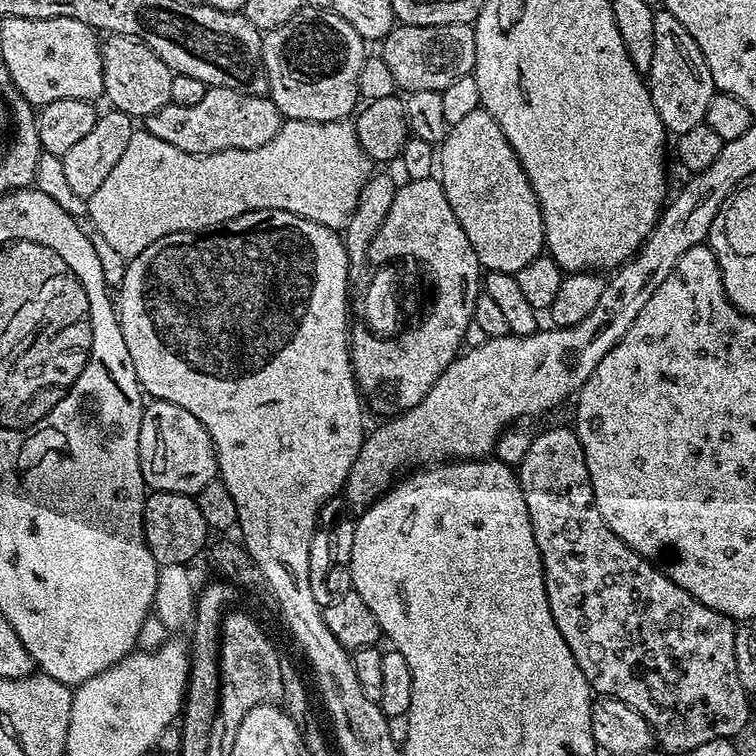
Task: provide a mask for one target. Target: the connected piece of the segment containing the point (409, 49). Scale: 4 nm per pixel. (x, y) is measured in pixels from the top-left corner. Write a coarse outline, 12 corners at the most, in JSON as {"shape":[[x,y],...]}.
{"shape":[[397,23],[382,41],[397,89],[473,75],[472,24]]}

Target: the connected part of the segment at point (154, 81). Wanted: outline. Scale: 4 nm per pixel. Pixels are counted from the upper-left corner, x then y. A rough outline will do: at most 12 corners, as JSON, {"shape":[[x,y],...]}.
{"shape":[[133,36],[103,37],[104,96],[143,118],[172,103],[173,71]]}

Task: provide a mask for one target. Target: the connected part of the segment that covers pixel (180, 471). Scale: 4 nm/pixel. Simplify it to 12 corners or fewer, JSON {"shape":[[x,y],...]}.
{"shape":[[153,399],[138,458],[152,492],[195,497],[217,479],[202,422]]}

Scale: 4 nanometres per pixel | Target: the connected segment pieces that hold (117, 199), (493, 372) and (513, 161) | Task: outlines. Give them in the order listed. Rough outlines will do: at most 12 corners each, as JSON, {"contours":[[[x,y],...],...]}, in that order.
{"contours":[[[348,120],[186,154],[143,130],[87,197],[131,258],[286,210],[343,229],[374,164]],[[711,166],[665,203],[569,328],[461,351],[365,435],[343,499],[409,466],[491,457],[575,397],[735,186]],[[483,108],[449,127],[438,179],[481,269],[545,251],[542,210]]]}

